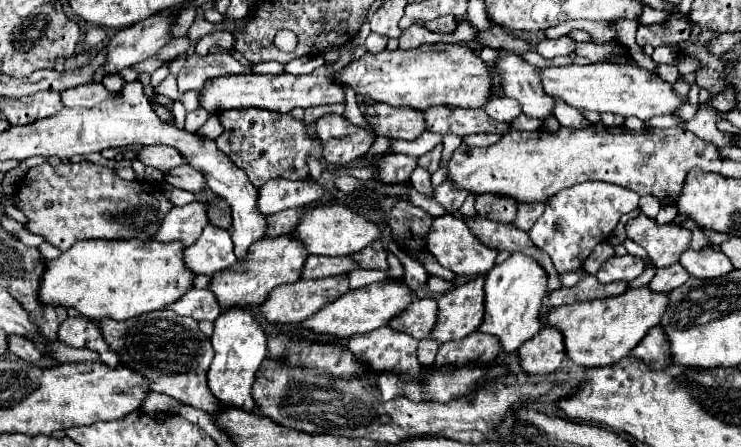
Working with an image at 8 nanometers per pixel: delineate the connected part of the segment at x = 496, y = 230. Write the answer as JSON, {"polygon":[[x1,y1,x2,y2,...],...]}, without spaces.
{"polygon":[[474,218,474,220,466,220,466,224,470,226,472,234,476,234,486,246,494,248,494,250,508,250,510,254,514,252,522,252,522,254,528,254,532,256,548,274,548,290,546,294,558,290,562,284,560,284,560,274,556,272,550,256,544,252,544,250,538,250,534,248,534,244,530,242,528,234,522,232,522,230,514,230,514,226,510,224,502,224,498,226,498,222,490,222,486,218]]}

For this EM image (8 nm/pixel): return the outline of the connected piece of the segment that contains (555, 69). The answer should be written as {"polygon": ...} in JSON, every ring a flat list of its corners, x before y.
{"polygon":[[590,64,590,66,548,66,540,70,540,80,544,92,554,98,562,100,576,110,596,110,596,112,612,112,620,116,636,116,640,120,650,120,654,116,672,114,682,100,674,90,672,84,664,82,660,76,638,68,638,66,620,66,620,64]]}

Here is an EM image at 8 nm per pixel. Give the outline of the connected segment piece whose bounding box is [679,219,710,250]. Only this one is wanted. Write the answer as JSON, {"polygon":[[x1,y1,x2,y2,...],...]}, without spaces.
{"polygon":[[688,219,687,221,679,224,684,228,690,228,692,230,692,248,694,250,702,250,702,248,706,248,706,246,710,246,710,242,706,240,706,236,702,234,702,230,700,230,700,226,694,222,692,219]]}

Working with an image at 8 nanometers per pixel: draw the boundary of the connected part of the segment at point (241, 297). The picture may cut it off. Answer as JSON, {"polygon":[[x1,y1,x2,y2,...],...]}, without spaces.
{"polygon":[[290,236,280,238,260,238,260,242,252,242,246,258,236,262,234,266,218,272,210,280,210,292,216,296,216,302,222,310,228,308,248,308,254,304,262,304,272,288,280,284,292,284,302,276,302,262,306,262,308,250,294,242]]}

